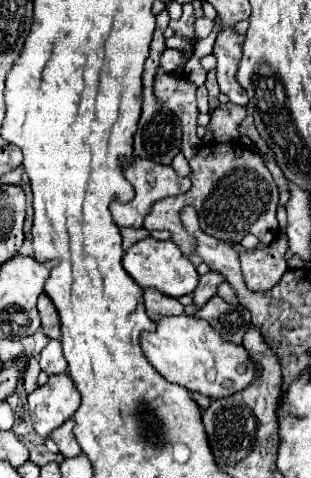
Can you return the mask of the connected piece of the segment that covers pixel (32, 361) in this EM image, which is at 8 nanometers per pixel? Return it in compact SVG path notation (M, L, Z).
M35 353L29 355L29 361L26 371L24 373L24 385L27 394L30 394L38 388L38 376L41 372L41 368L38 362L38 356Z

